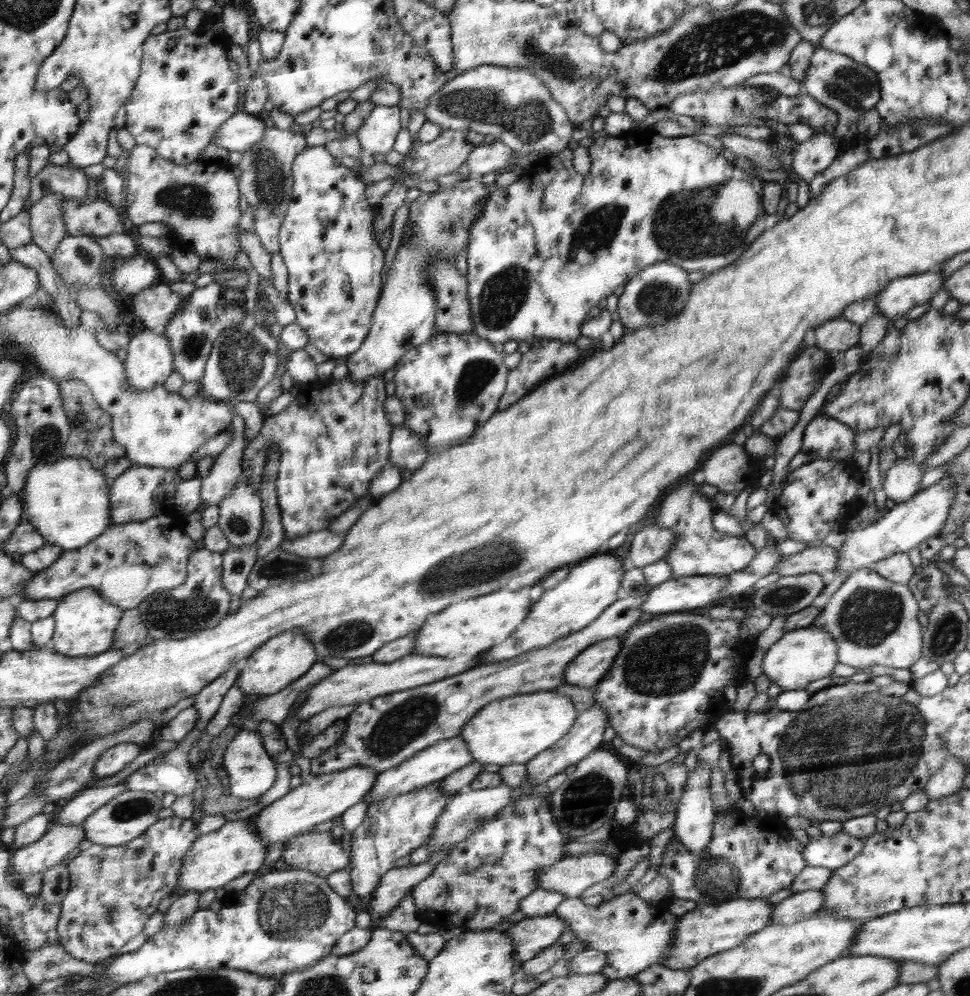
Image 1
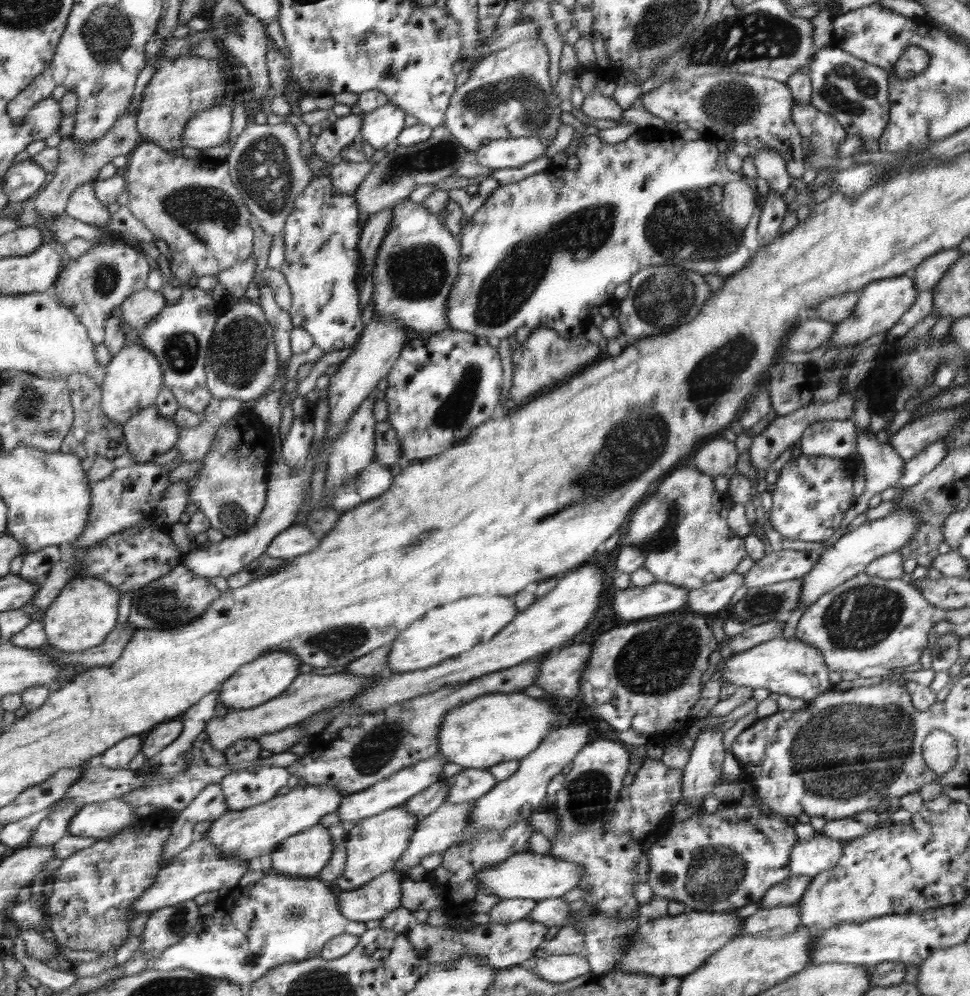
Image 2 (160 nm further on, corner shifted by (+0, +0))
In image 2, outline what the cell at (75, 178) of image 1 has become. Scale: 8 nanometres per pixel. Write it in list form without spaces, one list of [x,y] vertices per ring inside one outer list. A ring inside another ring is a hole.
[[[84,183],[72,192],[65,214],[82,223],[106,227],[112,210],[113,208],[105,207],[97,199],[93,185]]]

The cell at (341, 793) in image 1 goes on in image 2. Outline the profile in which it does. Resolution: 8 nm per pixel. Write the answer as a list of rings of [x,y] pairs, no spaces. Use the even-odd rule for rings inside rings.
[[[298,784],[287,794],[278,795],[271,801],[250,809],[231,810],[212,821],[203,838],[210,838],[215,846],[222,849],[227,858],[256,858],[263,854],[273,853],[284,840],[294,837],[296,833],[310,829],[319,824],[325,814],[336,812],[336,809],[346,800],[348,794],[343,794],[335,786],[312,786]]]

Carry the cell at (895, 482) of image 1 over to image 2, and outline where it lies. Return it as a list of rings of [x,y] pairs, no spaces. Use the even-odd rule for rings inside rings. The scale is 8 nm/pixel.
[[[858,429],[858,444],[856,451],[862,457],[862,463],[864,464],[864,477],[866,479],[866,490],[864,490],[864,494],[862,494],[859,498],[855,500],[855,502],[850,506],[848,510],[844,513],[844,518],[842,518],[842,522],[836,530],[834,530],[834,534],[822,541],[823,546],[826,550],[828,547],[835,546],[838,539],[844,534],[844,530],[847,525],[854,520],[859,514],[865,512],[869,507],[869,501],[876,494],[882,493],[887,488],[894,488],[896,484],[898,484],[898,480],[900,480],[900,476],[902,476],[902,469],[904,467],[904,461],[896,455],[896,451],[892,449],[892,446],[887,443],[878,442],[875,437],[876,434],[873,432],[864,432]]]

